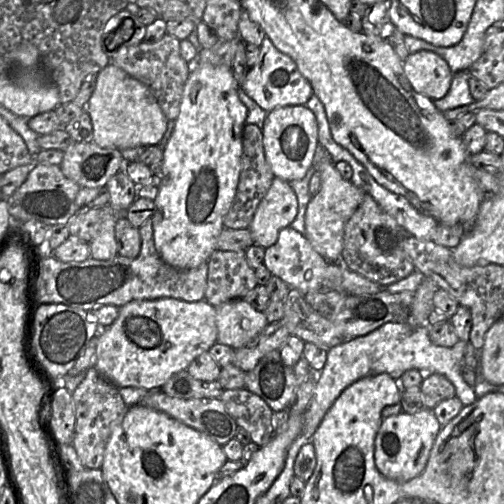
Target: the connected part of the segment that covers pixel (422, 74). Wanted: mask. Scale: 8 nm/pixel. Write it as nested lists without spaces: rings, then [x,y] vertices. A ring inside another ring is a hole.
[[[429,50],[409,54],[403,69],[413,89],[432,100],[447,94],[454,75],[446,60]]]

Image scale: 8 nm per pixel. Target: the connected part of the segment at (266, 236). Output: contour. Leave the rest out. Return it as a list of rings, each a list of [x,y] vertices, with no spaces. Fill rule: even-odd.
[[[274,178],[267,193],[257,206],[248,227],[255,245],[273,245],[280,231],[291,225],[298,213],[296,194],[289,182]]]

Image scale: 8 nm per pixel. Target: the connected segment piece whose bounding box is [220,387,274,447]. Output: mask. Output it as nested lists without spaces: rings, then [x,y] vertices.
[[[244,387],[224,390],[220,400],[236,424],[250,434],[252,442],[263,447],[271,440],[274,411],[262,398]]]

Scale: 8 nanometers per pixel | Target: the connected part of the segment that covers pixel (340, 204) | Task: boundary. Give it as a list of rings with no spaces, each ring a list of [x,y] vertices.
[[[318,144],[313,166],[320,173],[320,189],[307,205],[305,214],[306,238],[313,249],[328,262],[340,263],[342,261],[344,227],[362,203],[366,193],[356,187],[351,180],[345,180],[335,167],[326,150]]]

